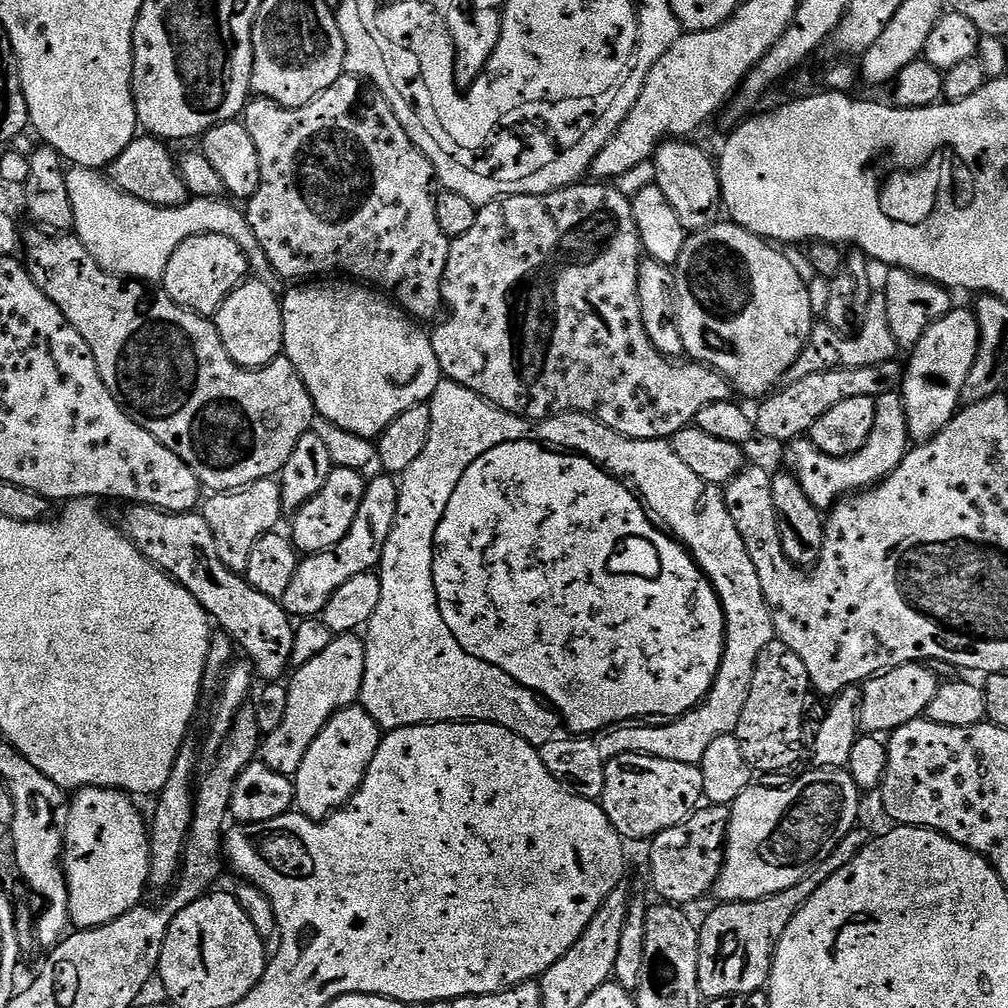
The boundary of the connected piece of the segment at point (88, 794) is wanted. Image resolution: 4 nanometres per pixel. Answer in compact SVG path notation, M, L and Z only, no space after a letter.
M82 788L71 797L68 806L68 821L64 831L64 876L68 879L68 915L71 923L77 929L97 928L103 924L114 922L122 918L131 908L141 907L140 900L148 888L148 875L150 874L150 846L148 845L148 828L146 827L146 816L136 809L137 801L129 793L119 792L117 788Z

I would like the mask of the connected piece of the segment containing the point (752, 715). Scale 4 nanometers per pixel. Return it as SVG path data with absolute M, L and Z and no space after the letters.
M773 638L758 654L756 669L752 675L750 694L746 706L742 706L742 718L734 733L742 746L742 758L751 766L753 773L780 772L792 768L800 760L800 751L806 744L800 739L804 732L804 703L808 700L810 685L806 665L790 646Z

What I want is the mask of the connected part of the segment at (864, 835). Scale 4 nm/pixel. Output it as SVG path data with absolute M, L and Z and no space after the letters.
M863 826L853 828L838 846L826 858L826 862L818 862L802 882L782 890L778 894L768 896L764 900L751 900L745 904L721 903L699 925L700 945L698 946L698 986L704 1000L713 1000L723 996L743 996L745 998L753 992L761 991L768 983L768 976L772 973L772 960L776 956L776 947L794 914L807 902L842 866L854 862L854 858L868 845L870 833Z

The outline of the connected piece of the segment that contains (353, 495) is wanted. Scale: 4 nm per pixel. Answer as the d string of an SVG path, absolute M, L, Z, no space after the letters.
M333 467L330 478L326 478L326 486L322 486L322 490L318 490L318 494L314 494L314 498L307 500L291 517L290 539L296 551L311 554L337 548L342 538L346 538L350 526L354 526L354 514L358 514L358 506L362 506L365 483L365 477L359 471Z

